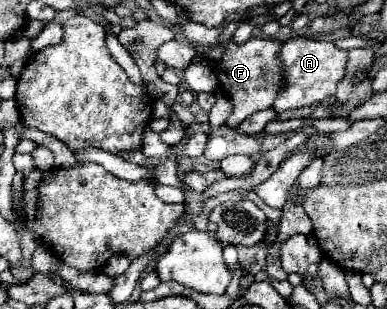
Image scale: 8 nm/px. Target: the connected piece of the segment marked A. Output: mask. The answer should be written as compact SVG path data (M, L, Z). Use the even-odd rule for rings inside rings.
M295 37L281 45L279 59L283 65L283 77L281 77L281 89L277 93L273 107L277 113L283 113L289 109L317 105L323 99L333 97L337 83L345 75L347 51L337 49L331 41L313 41L313 39L305 39L305 37Z

